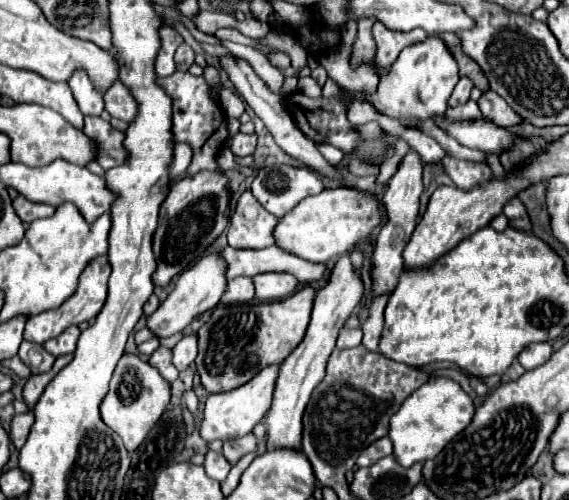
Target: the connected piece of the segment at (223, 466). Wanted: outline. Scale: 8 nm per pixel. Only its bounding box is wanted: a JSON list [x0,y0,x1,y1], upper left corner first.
[203,450,231,482]

